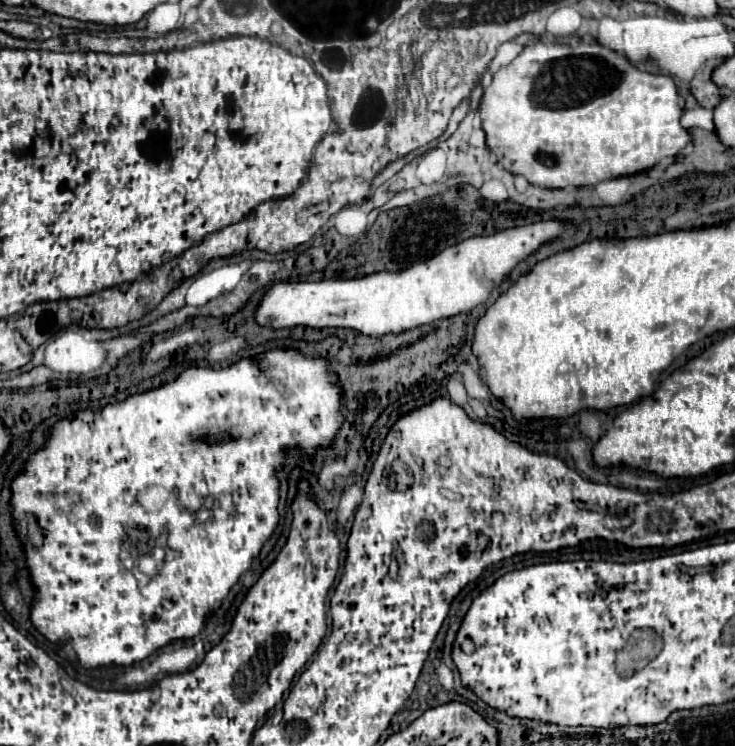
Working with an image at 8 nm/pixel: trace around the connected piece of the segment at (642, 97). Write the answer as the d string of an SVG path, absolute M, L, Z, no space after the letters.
M537 41L533 47L525 45L521 55L501 67L499 71L493 73L491 83L483 89L483 97L479 103L479 115L481 115L481 127L485 131L485 141L495 159L513 175L523 175L531 185L537 187L581 187L581 185L595 185L599 181L615 179L615 177L627 177L645 171L647 167L655 165L661 157L675 157L687 143L691 143L689 131L685 131L679 123L681 119L681 105L679 105L679 93L675 89L675 81L669 75L653 75L653 73L643 73L635 65L631 65L623 55L605 49L597 41L593 43L579 43L577 47L569 45L559 45L559 43L541 43Z

